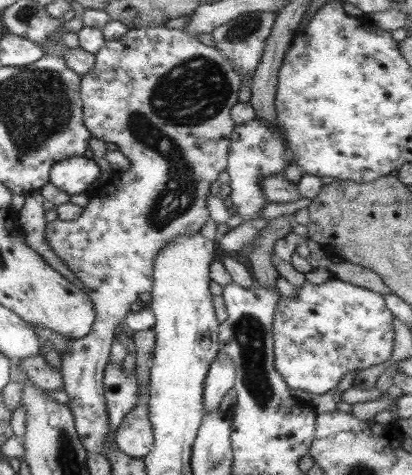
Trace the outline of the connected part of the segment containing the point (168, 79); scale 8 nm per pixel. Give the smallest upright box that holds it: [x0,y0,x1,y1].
[45,26,243,454]

